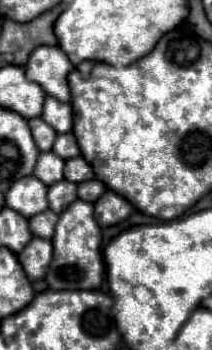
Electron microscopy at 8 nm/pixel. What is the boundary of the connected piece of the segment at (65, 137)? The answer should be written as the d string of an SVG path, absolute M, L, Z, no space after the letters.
M66 132L66 134L58 134L54 146L52 146L54 154L58 154L60 158L68 160L68 158L76 158L80 156L80 148L76 144L76 138L72 132Z

